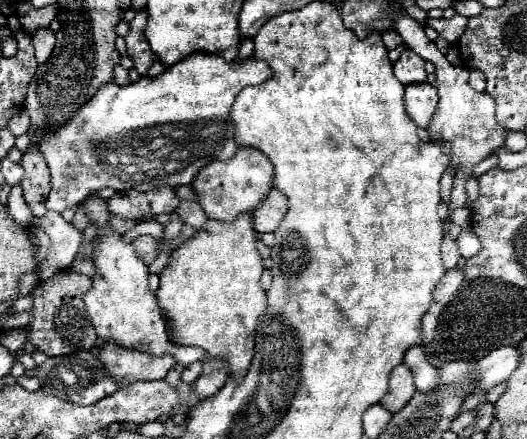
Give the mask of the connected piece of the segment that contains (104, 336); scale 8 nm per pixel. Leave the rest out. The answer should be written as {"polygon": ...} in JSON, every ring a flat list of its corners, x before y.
{"polygon":[[89,196,85,202,85,212,89,216,89,220,97,226,101,242,95,244,95,268,97,274,93,278,93,286,91,290,83,296,85,306,87,306,87,314,91,318,91,324,97,332,97,336,101,340,111,340,121,348,133,348,133,350,141,350,141,352,149,352,153,356,161,356,161,354,171,354,175,358,177,364,191,364,197,360,205,360,205,352,201,352,201,348,179,348,169,344,169,338,165,334,165,326,163,326,163,316,161,310,157,306,155,294,149,290,149,270,147,266,139,260,139,256,135,254,133,244,125,242,121,238,121,234,115,234,109,230,107,220,109,220,109,212,107,212,107,202,99,196]]}

